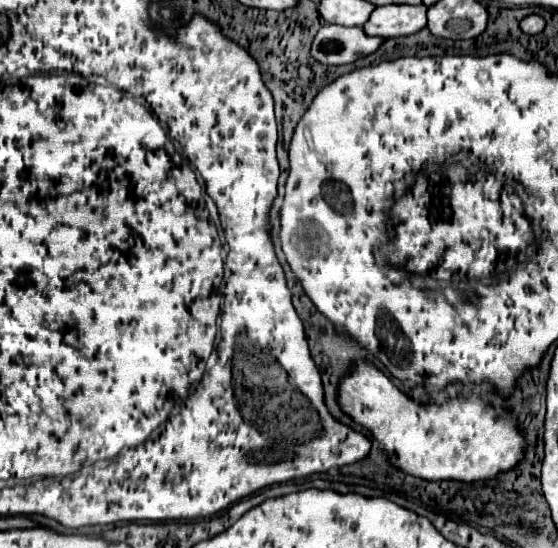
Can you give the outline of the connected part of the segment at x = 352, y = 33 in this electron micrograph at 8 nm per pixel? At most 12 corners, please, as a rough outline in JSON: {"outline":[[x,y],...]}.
{"outline":[[324,26],[312,42],[320,64],[352,64],[384,38],[362,26]]}

